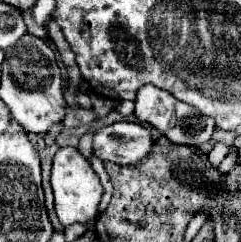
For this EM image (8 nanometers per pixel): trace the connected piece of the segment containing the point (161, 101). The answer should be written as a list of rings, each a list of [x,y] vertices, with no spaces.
[[[141,86],[137,90],[137,98],[135,98],[135,116],[139,122],[149,124],[153,128],[157,128],[159,132],[163,132],[165,138],[169,138],[175,144],[187,144],[187,146],[201,146],[207,144],[213,138],[215,132],[215,120],[203,116],[201,112],[197,112],[197,108],[179,102],[173,94],[167,94],[165,90],[157,88],[157,86]]]

